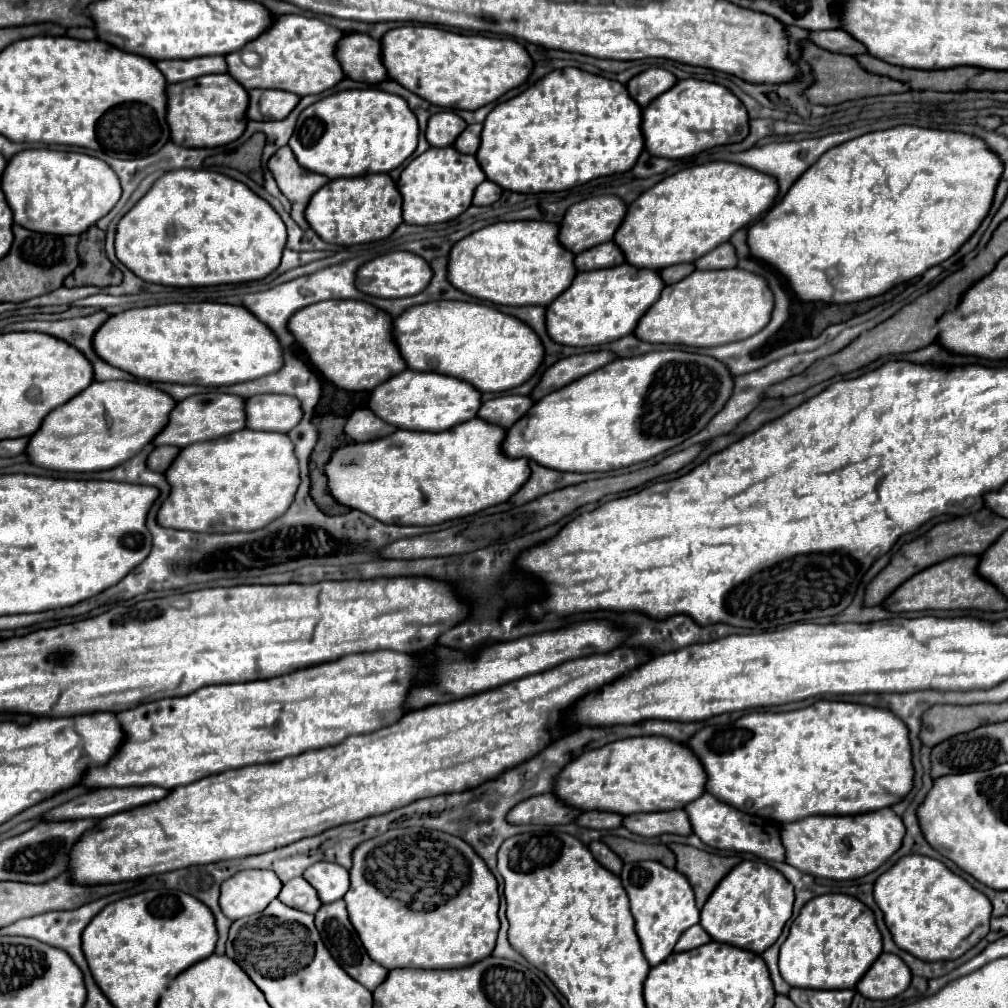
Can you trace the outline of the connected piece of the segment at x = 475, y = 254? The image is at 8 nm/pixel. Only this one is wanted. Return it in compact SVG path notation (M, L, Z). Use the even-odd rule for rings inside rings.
M500 221L460 239L448 255L448 279L460 291L496 305L550 305L576 275L574 253L558 241L558 225L548 221Z

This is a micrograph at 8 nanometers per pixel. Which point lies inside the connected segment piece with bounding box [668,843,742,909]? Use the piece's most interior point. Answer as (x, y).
(705, 870)

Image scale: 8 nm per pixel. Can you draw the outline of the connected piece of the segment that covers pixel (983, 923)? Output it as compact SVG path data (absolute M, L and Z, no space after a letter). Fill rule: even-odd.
M906 855L874 883L874 899L884 913L894 943L926 961L958 959L990 931L990 901L946 865L924 855Z

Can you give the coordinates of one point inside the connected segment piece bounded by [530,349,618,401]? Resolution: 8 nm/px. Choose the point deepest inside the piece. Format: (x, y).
(567, 370)

